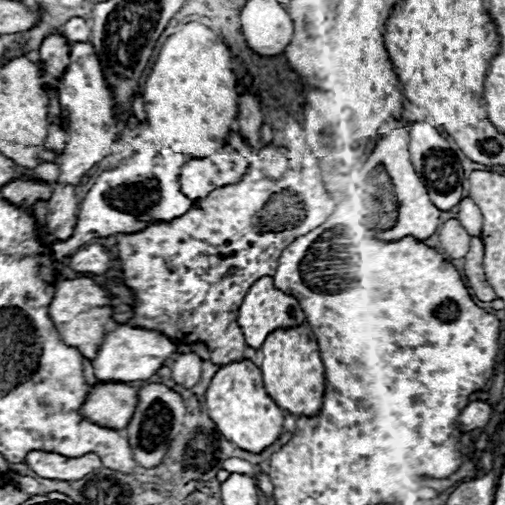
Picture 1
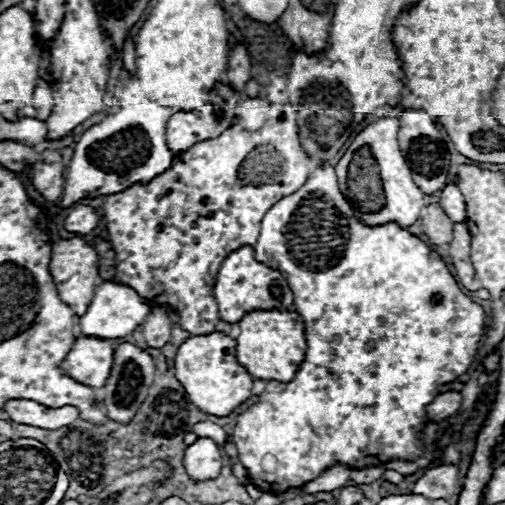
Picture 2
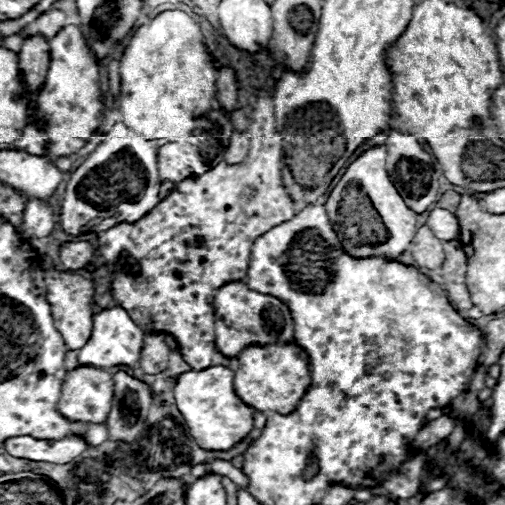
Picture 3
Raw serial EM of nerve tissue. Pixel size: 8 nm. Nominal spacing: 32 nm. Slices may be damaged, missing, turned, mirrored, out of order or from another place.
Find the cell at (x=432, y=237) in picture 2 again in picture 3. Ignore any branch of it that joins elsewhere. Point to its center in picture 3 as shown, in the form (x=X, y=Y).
(x=427, y=251)

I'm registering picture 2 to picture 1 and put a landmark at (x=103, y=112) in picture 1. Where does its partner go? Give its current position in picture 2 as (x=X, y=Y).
(x=93, y=66)

